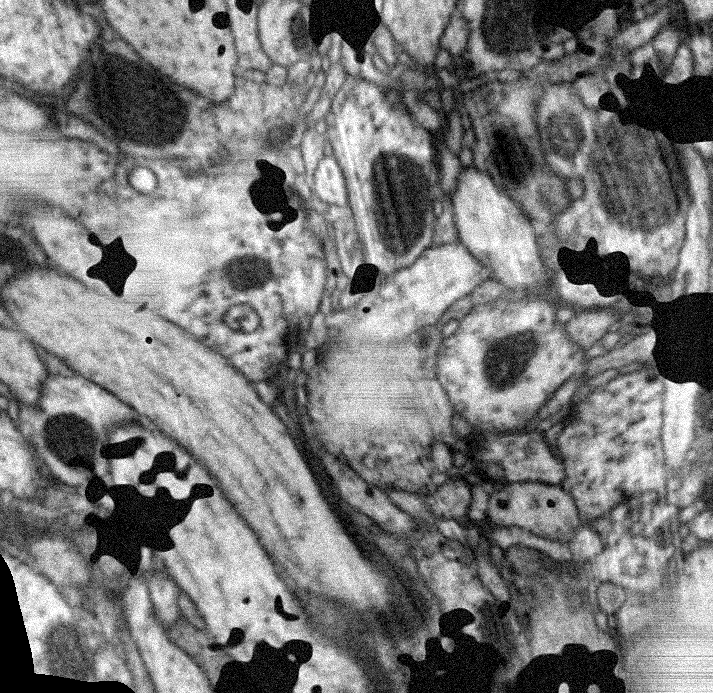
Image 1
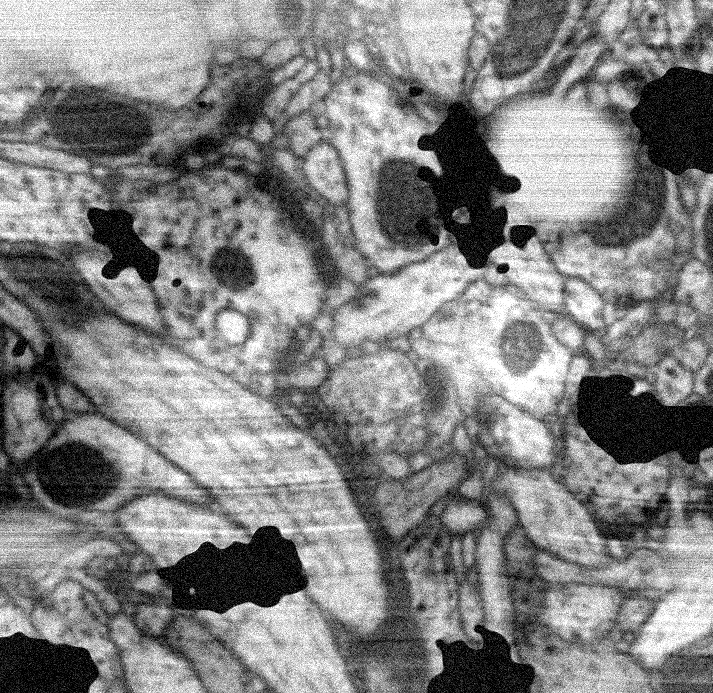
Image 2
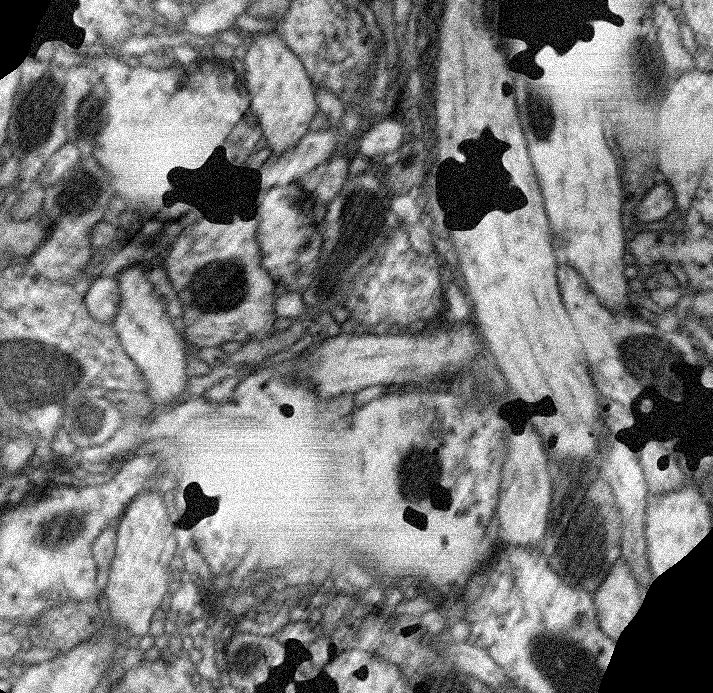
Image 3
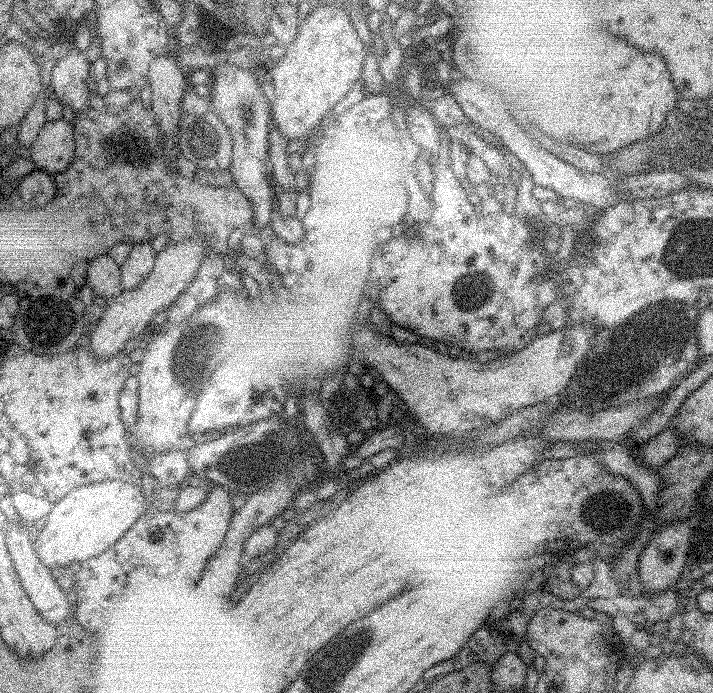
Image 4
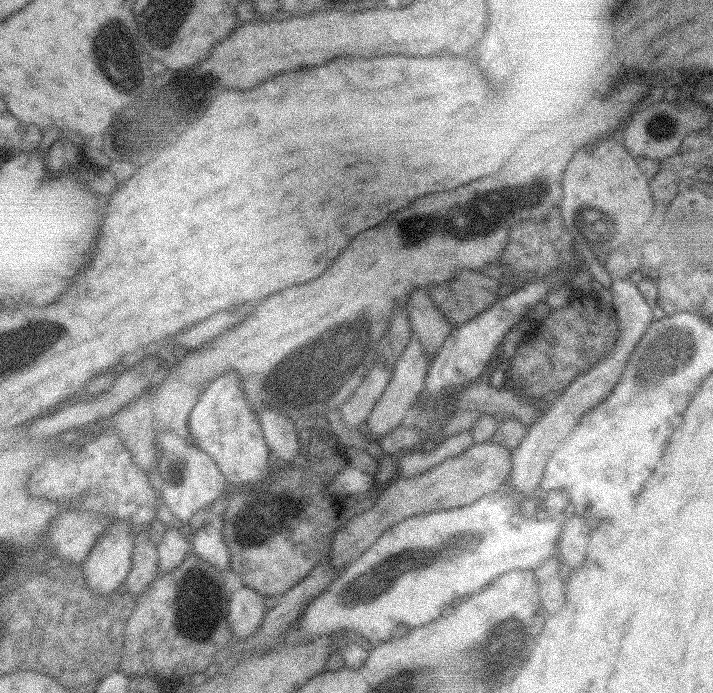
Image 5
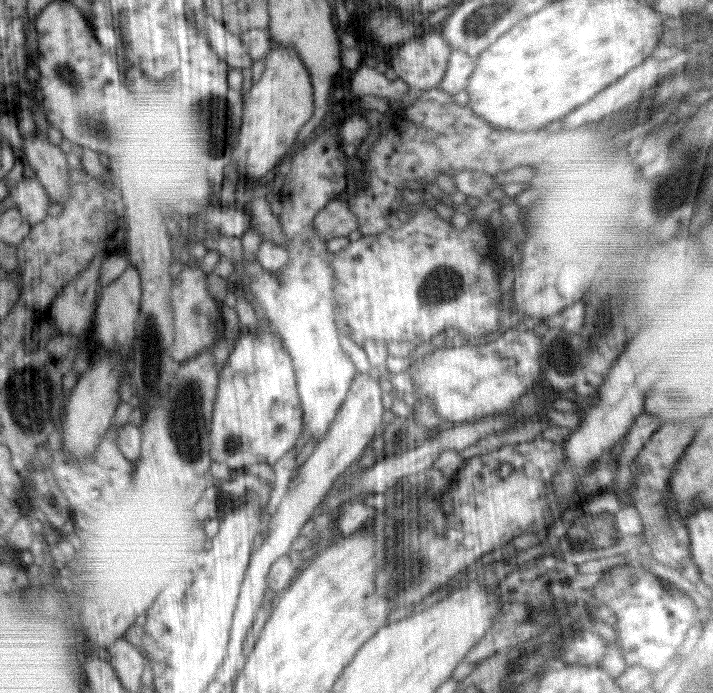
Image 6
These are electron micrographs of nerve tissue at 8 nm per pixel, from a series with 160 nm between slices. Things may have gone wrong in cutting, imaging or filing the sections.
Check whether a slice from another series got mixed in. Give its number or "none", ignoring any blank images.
5

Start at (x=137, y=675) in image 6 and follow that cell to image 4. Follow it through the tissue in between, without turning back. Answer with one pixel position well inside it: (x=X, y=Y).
(x=41, y=586)

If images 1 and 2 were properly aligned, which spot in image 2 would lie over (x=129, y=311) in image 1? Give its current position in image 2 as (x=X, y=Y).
(x=134, y=317)

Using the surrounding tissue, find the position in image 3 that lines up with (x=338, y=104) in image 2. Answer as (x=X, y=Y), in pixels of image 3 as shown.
(x=244, y=562)

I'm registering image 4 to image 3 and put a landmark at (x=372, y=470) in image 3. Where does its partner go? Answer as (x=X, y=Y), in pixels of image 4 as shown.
(x=445, y=264)

